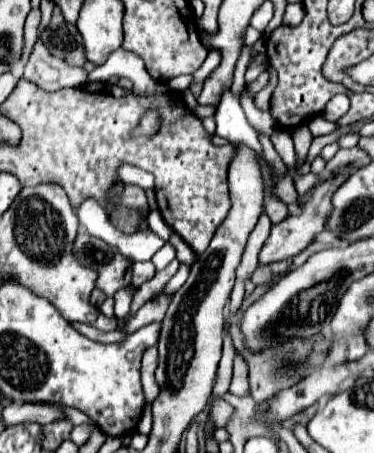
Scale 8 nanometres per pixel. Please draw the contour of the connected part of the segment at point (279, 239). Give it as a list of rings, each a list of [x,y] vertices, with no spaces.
[[[346,166],[346,168],[342,168],[336,176],[328,178],[322,186],[314,188],[312,194],[308,196],[308,200],[302,204],[302,214],[300,214],[300,216],[288,216],[284,222],[272,226],[272,234],[270,234],[268,242],[262,246],[260,256],[258,256],[258,264],[260,264],[260,266],[268,266],[268,264],[272,264],[272,262],[280,262],[280,260],[286,260],[286,258],[296,256],[298,252],[302,252],[302,250],[312,242],[312,238],[314,238],[318,232],[324,230],[324,218],[326,218],[328,210],[332,208],[332,206],[330,206],[330,198],[332,198],[332,194],[336,192],[336,188],[350,176],[350,172],[352,172],[354,168],[356,168],[356,166]]]

